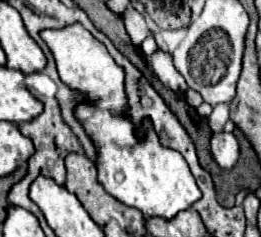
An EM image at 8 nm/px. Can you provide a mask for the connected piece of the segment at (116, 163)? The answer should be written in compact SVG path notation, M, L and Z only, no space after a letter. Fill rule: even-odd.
M81 24L41 30L41 38L55 58L61 82L83 96L75 106L75 116L95 144L99 184L119 202L141 210L145 216L159 216L165 220L173 218L181 210L187 210L195 200L199 200L201 192L185 158L157 140L149 118L135 122L129 116L125 70L113 60L113 56L109 56L105 44ZM137 126L143 128L143 136L137 136Z

